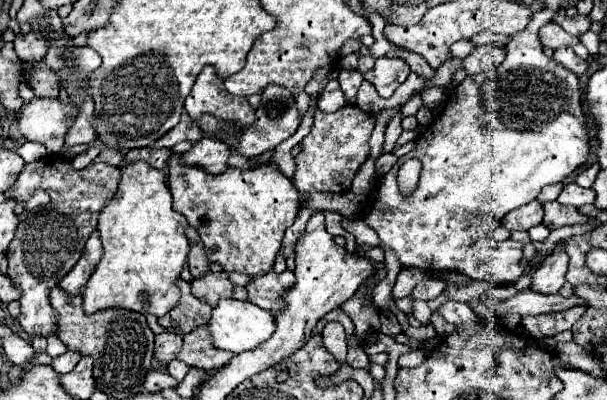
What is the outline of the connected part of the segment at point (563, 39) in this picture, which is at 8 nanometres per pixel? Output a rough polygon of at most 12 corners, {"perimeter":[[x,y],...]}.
{"perimeter":[[556,22],[540,30],[542,46],[552,50],[570,46],[580,58],[588,58],[578,36],[568,34]]}

